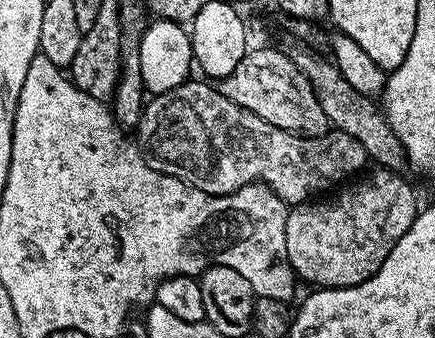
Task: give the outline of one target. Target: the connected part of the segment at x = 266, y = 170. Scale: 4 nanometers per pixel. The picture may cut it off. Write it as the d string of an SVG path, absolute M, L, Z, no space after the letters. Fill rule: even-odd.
M188 81L169 93L154 96L155 127L147 128L143 125L137 131L138 146L149 160L150 166L156 171L172 175L180 183L188 183L207 195L228 195L250 183L263 183L273 194L281 197L284 203L294 205L314 200L346 184L364 170L363 166L368 166L369 160L361 141L357 141L357 137L349 137L349 133L331 129L326 135L318 137L294 135L292 131L269 125L269 121L261 121L257 113L249 113L249 109L229 101L229 97L225 97L218 86L207 81L195 82ZM171 107L175 107L179 116L167 123L166 115L170 113Z

